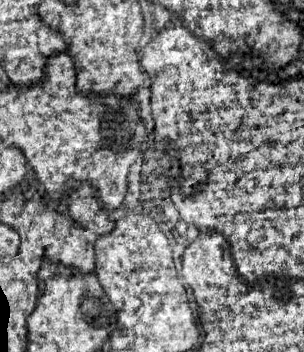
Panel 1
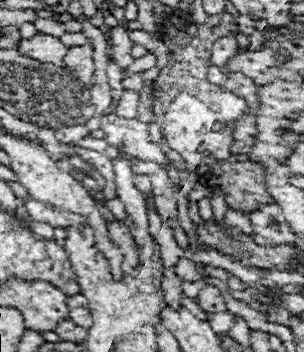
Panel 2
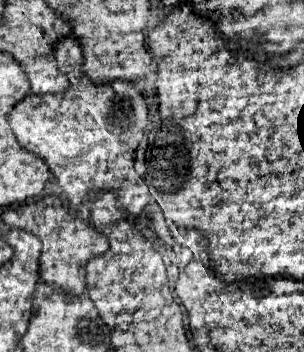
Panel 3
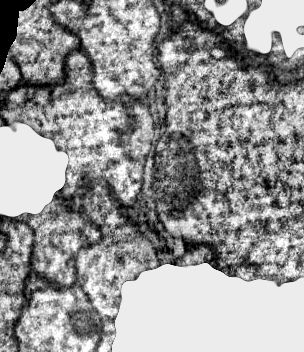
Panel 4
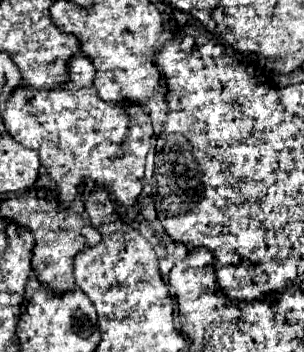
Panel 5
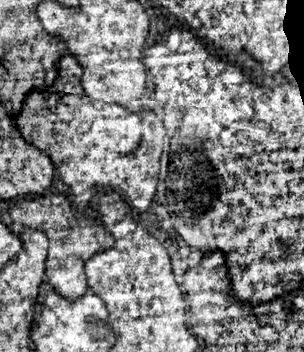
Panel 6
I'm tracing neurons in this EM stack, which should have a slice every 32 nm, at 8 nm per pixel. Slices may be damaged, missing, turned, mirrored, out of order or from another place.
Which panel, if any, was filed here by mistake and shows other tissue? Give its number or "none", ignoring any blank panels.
2

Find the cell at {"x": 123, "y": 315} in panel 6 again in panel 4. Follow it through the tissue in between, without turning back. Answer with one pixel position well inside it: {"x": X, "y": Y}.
{"x": 122, "y": 274}

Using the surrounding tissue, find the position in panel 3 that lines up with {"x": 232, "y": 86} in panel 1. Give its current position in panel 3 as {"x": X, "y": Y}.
{"x": 238, "y": 67}

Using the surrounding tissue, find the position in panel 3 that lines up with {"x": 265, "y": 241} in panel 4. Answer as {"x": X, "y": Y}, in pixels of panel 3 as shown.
{"x": 257, "y": 229}

